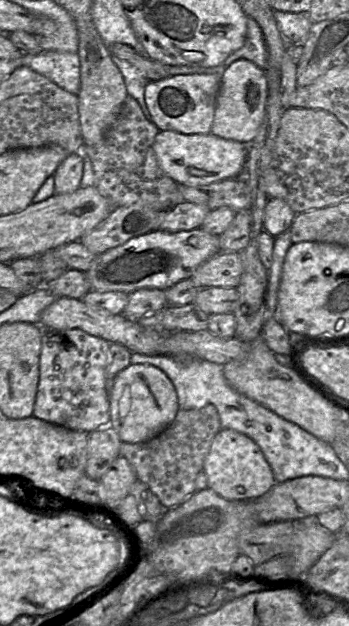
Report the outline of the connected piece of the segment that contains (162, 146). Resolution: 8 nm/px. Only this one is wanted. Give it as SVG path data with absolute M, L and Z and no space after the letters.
M173 130L160 131L155 137L153 149L161 170L178 184L191 187L236 178L244 170L248 154L245 143L212 133L184 134Z

